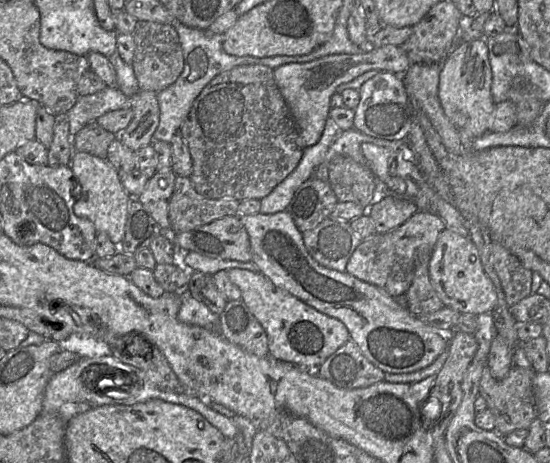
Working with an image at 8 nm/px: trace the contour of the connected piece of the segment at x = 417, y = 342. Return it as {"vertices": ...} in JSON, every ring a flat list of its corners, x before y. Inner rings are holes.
{"vertices":[[287,211,238,216,249,235,251,262,258,267,259,272,275,286,286,290,317,311,341,321,347,327,350,339,358,346,362,354,383,372,402,374,421,370,432,364,448,348,449,340,445,332,450,331,439,331,425,324,419,316,407,309,402,299,394,298,384,290,363,282,346,271,329,269,315,261,306,250,302,233]]}

